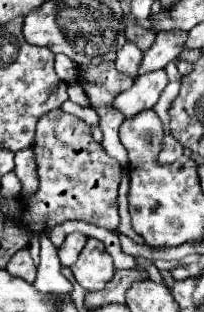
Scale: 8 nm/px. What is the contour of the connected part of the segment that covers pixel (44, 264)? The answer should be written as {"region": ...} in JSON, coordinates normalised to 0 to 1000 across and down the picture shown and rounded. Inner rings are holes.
{"region":[[[201,753],[201,843],[181,869],[181,901],[162,913],[191,933],[289,933],[289,939],[358,933],[358,907],[319,894],[299,875],[279,792],[221,753]]]}

